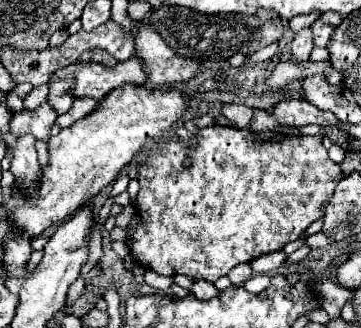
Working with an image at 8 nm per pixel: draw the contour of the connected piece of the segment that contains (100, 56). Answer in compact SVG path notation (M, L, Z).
M88 50L88 52L84 52L82 56L80 56L80 60L82 62L100 62L100 64L104 64L104 66L114 66L118 60L116 58L112 58L106 50Z

